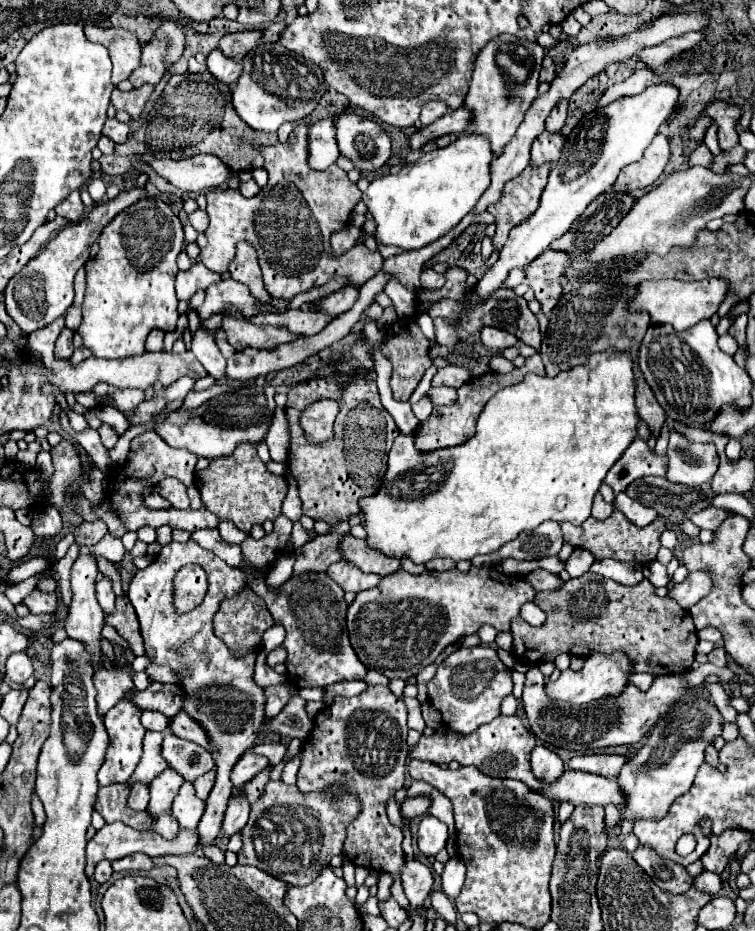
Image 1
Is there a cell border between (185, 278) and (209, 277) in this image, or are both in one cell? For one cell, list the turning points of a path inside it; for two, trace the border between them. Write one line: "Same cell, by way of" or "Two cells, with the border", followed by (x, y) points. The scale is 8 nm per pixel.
Same cell, by way of (197, 273)

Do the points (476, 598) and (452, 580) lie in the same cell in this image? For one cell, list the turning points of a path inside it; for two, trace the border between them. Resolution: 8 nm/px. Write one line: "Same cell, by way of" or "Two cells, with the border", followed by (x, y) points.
Same cell, by way of (477, 592)

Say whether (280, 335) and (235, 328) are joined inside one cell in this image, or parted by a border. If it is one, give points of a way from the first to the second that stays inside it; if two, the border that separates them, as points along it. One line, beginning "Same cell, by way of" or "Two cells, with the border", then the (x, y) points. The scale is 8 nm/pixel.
Same cell, by way of (257, 335)

